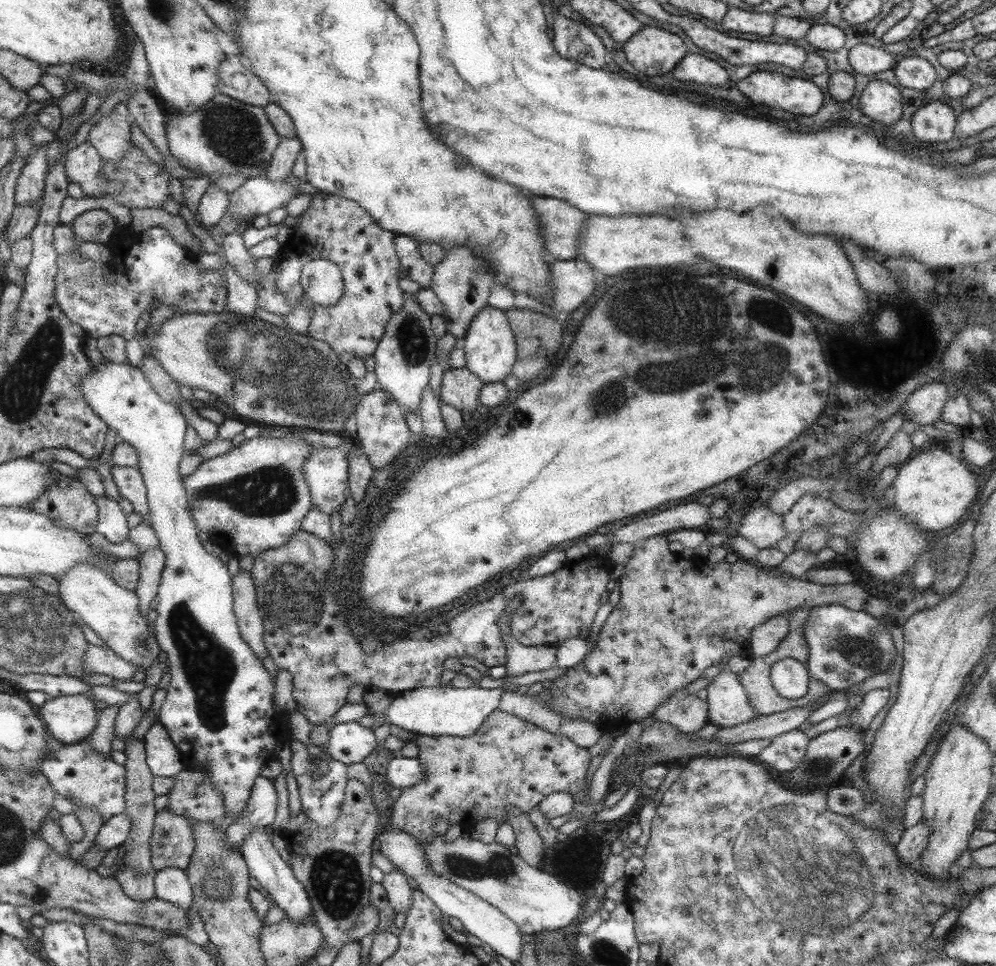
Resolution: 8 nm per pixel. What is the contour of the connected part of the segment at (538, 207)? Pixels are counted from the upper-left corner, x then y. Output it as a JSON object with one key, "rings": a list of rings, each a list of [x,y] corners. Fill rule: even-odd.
{"rings":[[[530,195],[535,216],[539,217],[539,232],[546,244],[546,254],[553,260],[576,259],[579,254],[579,236],[583,232],[583,224],[586,223],[588,214],[576,208],[566,200]]]}

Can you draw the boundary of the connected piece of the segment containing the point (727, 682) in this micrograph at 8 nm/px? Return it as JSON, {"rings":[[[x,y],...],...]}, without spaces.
{"rings":[[[734,655],[724,656],[718,666],[723,666],[721,673],[711,678],[714,681],[706,688],[708,691],[709,722],[717,727],[730,727],[754,720],[757,715],[749,701],[742,682],[736,679],[738,674],[728,669],[728,662]]]}

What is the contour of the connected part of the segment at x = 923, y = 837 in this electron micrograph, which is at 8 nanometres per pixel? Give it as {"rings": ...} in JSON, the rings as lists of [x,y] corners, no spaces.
{"rings":[[[924,821],[918,822],[917,825],[907,828],[903,832],[896,848],[904,865],[920,866],[921,854],[929,843],[930,833],[931,828]]]}

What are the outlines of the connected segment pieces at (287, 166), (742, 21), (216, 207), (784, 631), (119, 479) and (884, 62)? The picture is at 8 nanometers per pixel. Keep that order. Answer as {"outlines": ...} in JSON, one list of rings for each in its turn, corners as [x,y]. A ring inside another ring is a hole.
{"outlines":[[[[297,137],[282,138],[276,152],[272,155],[269,171],[265,177],[272,182],[287,182],[292,175],[294,160],[302,148],[303,145]]],[[[730,6],[720,23],[728,30],[750,32],[750,34],[767,37],[773,33],[775,17],[767,12],[754,12],[754,10],[742,10]]],[[[215,183],[206,188],[206,192],[200,199],[198,213],[195,218],[203,228],[217,225],[227,213],[229,207],[228,193],[221,190]]],[[[784,615],[775,616],[752,631],[746,655],[758,659],[774,653],[788,634],[789,620]]],[[[112,463],[112,474],[117,486],[120,488],[126,500],[130,500],[135,513],[147,521],[149,506],[147,503],[147,486],[145,485],[142,473],[137,467],[123,467]]],[[[858,44],[850,50],[848,59],[854,74],[868,76],[894,69],[899,57],[870,44]]]]}

